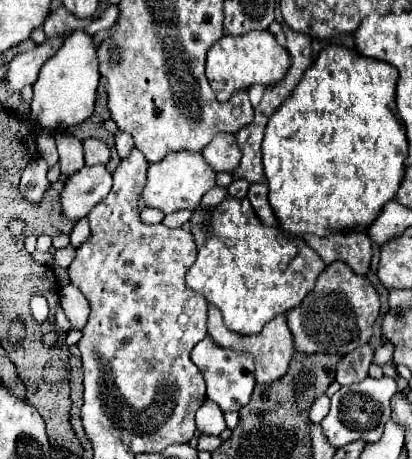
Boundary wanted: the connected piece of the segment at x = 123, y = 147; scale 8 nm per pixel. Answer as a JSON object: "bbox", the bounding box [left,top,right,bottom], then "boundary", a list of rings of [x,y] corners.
{"bbox":[114,131,134,157],"boundary":[[[118,131],[118,133],[114,135],[114,143],[116,143],[116,151],[118,151],[120,157],[128,155],[128,151],[134,147],[132,137],[130,137],[128,133],[124,133],[124,131]]]}

